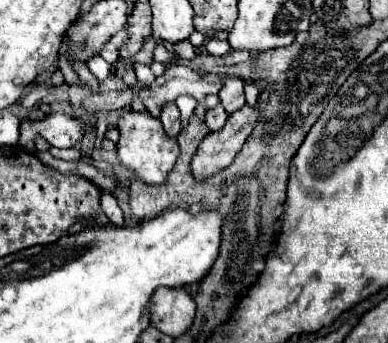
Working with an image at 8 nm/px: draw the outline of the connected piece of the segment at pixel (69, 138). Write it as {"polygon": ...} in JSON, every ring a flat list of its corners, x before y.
{"polygon":[[51,112,45,120,24,120,20,124,19,144,32,151,32,140,41,136,55,148,73,148,85,134,85,120,67,116,65,112]]}

